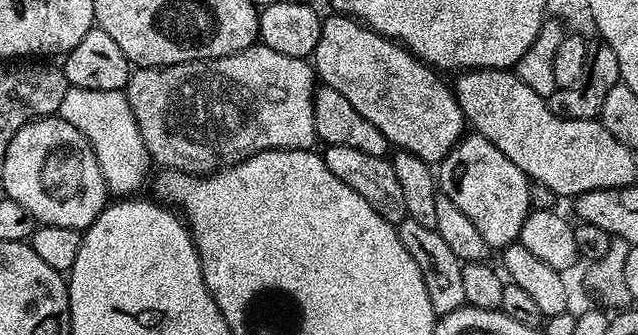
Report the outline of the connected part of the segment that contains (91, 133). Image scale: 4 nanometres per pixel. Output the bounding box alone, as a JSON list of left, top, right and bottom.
[57,86,143,181]

